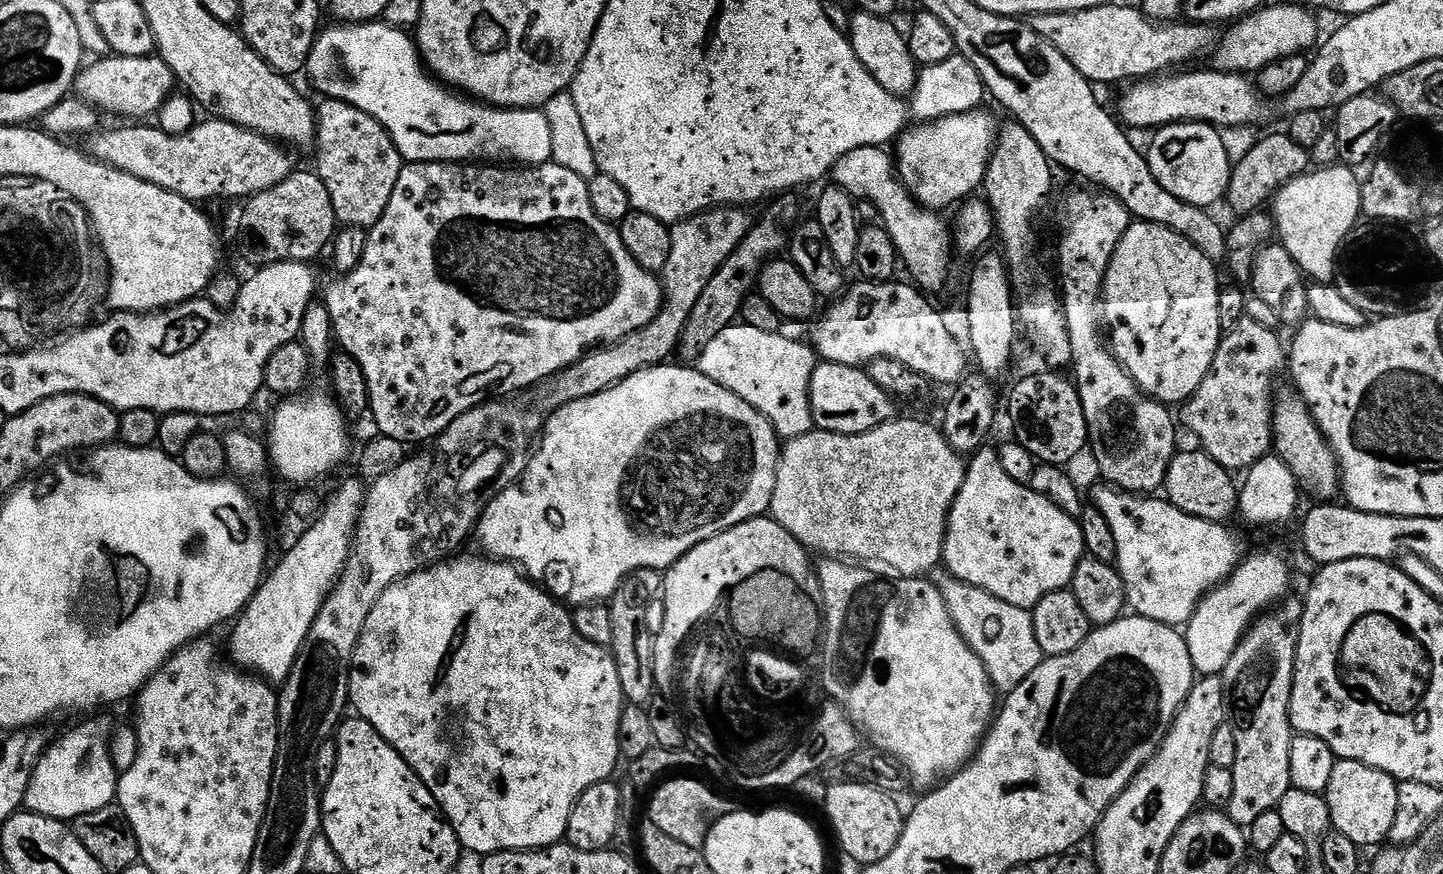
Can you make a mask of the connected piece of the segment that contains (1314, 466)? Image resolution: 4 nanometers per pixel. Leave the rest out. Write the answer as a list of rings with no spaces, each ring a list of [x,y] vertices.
[[[1295,391],[1275,393],[1272,405],[1272,448],[1288,467],[1292,479],[1303,491],[1305,488],[1313,496],[1313,501],[1332,502],[1341,495],[1341,469],[1336,453],[1324,437],[1324,431],[1317,426],[1308,403]]]

